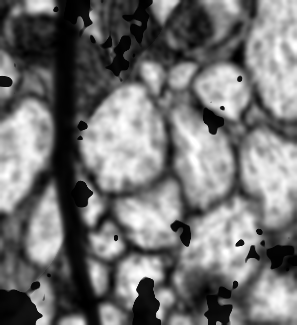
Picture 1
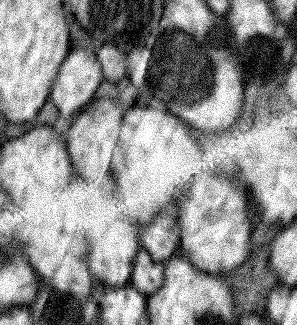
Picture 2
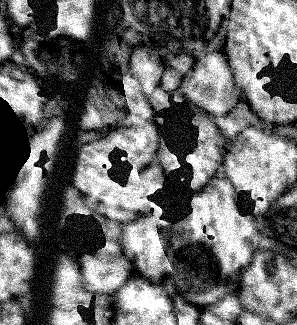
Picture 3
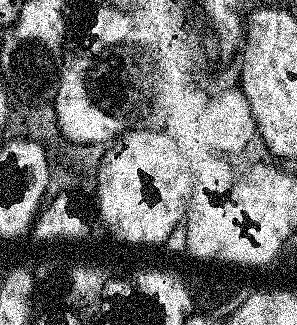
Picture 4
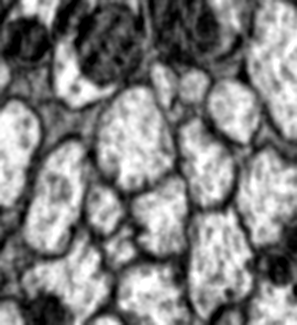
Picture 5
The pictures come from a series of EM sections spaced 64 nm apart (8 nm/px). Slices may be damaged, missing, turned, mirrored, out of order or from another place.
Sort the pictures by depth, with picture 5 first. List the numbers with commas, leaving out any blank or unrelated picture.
5, 1, 2, 4, 3

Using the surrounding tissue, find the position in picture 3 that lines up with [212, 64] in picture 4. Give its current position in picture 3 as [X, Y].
[200, 32]

